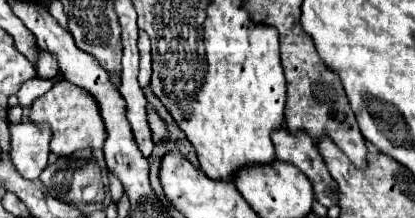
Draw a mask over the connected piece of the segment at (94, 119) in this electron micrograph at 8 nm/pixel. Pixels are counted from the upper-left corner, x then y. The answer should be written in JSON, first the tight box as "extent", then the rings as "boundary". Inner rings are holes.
{"extent":[31,80,107,156],"boundary":[[[61,80],[47,94],[43,94],[41,98],[37,98],[33,102],[31,122],[35,122],[35,124],[47,122],[51,126],[51,130],[53,130],[51,152],[55,156],[69,156],[83,148],[103,148],[103,142],[107,138],[107,130],[105,130],[103,118],[99,114],[99,104],[95,104],[95,98],[87,90],[75,86],[67,80]]]}

